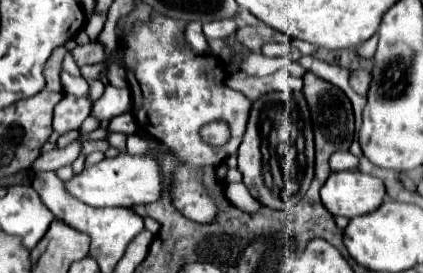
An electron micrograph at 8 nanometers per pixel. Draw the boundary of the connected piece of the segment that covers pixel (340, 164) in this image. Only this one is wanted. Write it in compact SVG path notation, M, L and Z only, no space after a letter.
M335 152L331 156L331 170L341 172L341 170L357 170L359 158L355 158L351 152Z

